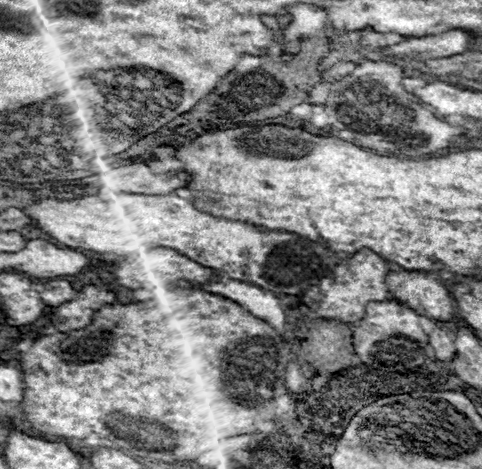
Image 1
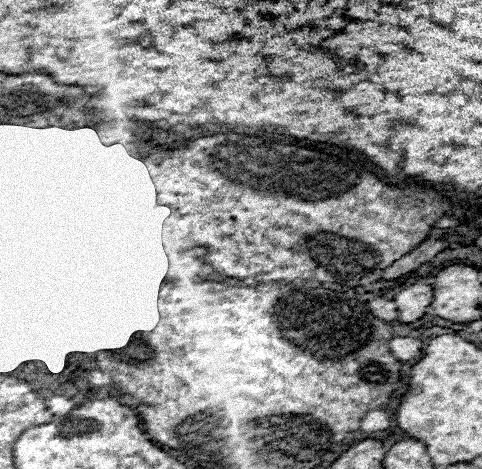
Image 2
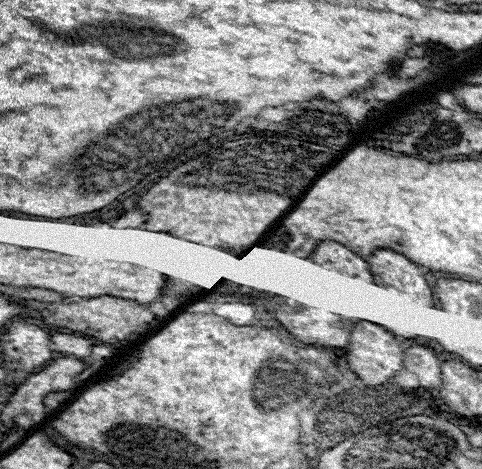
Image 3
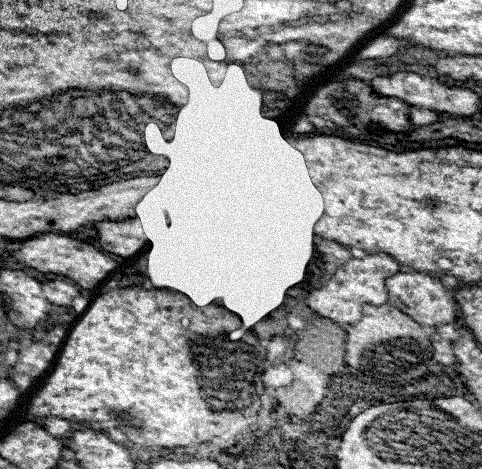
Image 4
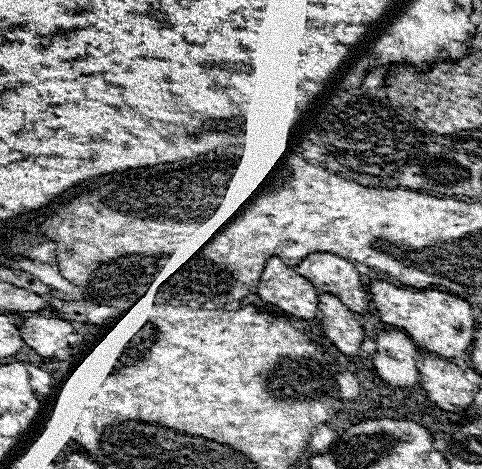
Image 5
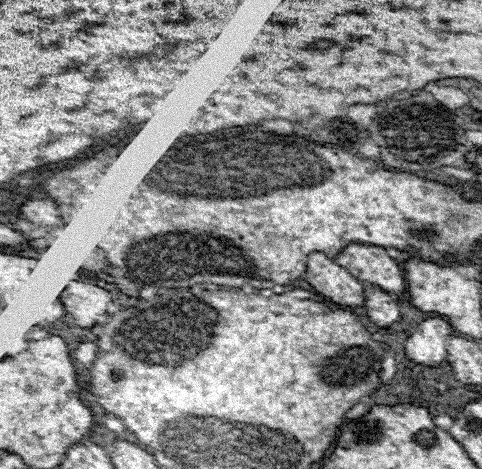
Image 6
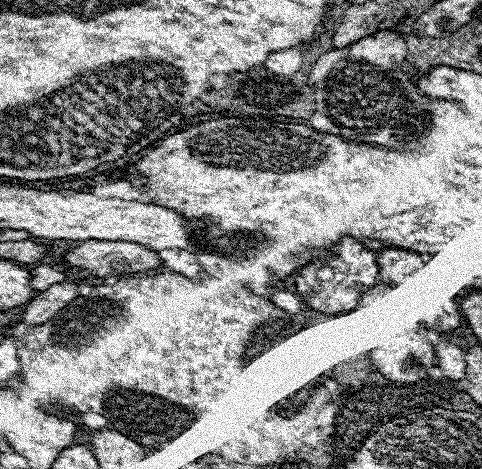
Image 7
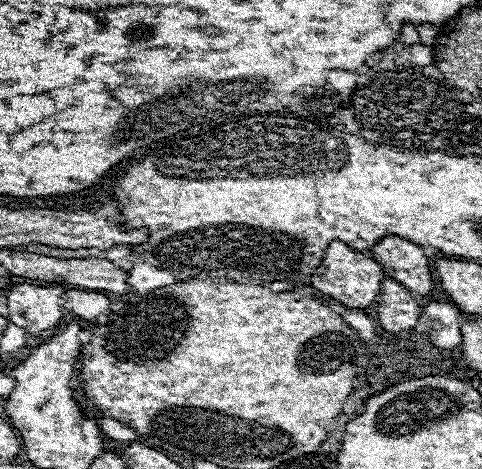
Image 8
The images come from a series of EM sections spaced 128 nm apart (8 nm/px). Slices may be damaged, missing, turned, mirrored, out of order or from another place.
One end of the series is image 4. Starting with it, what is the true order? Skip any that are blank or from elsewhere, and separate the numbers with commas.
4, 1, 7, 3, 8, 5, 6, 2

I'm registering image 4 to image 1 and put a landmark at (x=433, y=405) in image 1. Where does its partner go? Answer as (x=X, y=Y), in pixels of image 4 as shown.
(x=430, y=408)

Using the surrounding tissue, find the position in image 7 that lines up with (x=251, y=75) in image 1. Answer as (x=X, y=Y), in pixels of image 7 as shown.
(x=238, y=71)

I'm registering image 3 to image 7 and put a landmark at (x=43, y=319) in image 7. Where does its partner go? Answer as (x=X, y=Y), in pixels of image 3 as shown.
(x=67, y=379)

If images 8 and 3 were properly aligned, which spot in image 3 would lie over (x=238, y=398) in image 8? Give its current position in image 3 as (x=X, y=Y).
(x=201, y=419)

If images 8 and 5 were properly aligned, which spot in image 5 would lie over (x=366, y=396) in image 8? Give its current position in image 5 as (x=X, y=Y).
(x=327, y=432)

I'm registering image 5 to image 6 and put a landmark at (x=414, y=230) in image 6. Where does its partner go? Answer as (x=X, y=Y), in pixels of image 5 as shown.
(x=370, y=239)

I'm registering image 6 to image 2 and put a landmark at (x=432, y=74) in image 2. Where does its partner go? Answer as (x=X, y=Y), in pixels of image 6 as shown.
(x=35, y=52)

